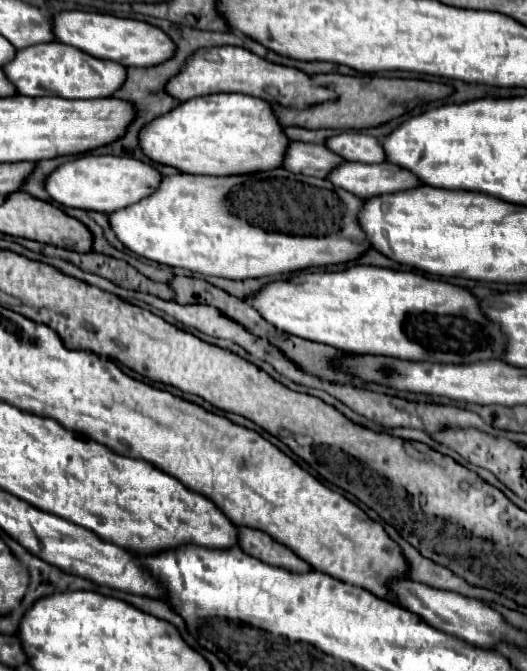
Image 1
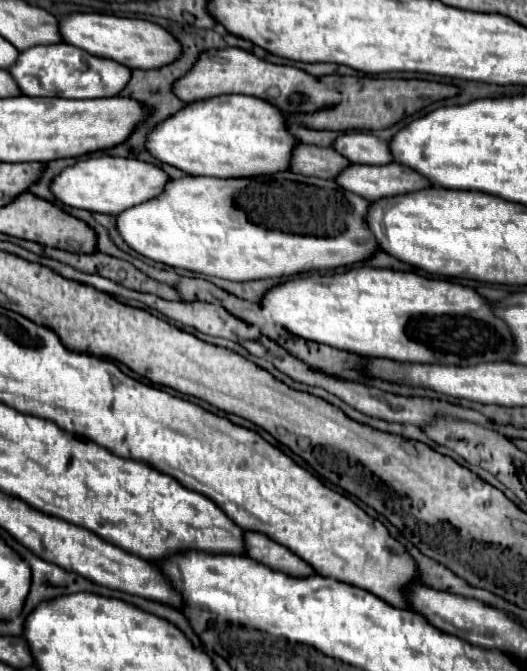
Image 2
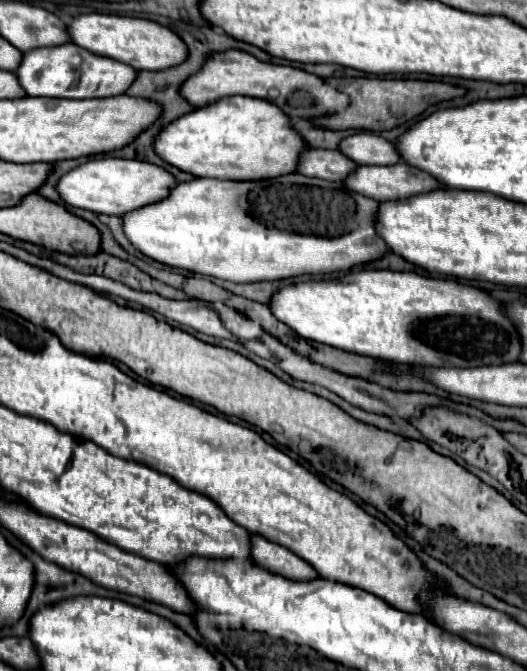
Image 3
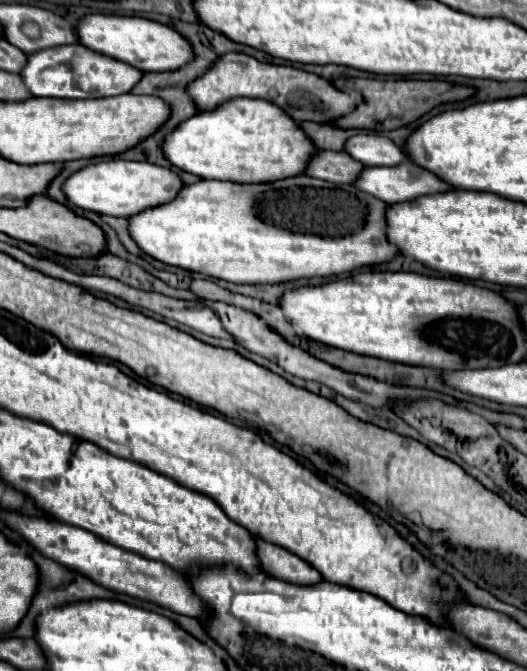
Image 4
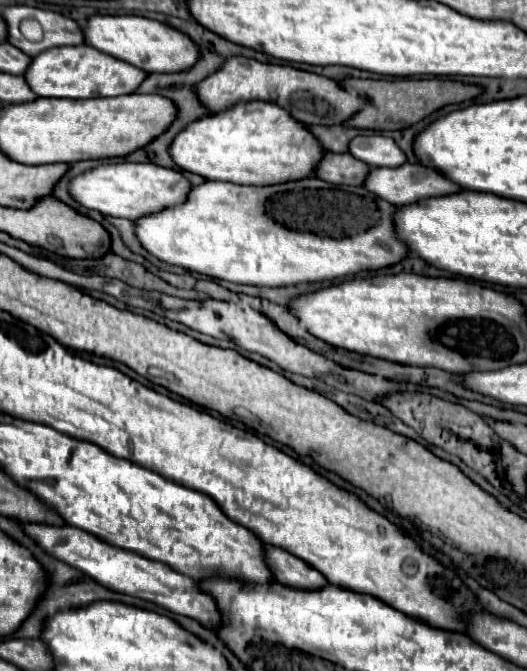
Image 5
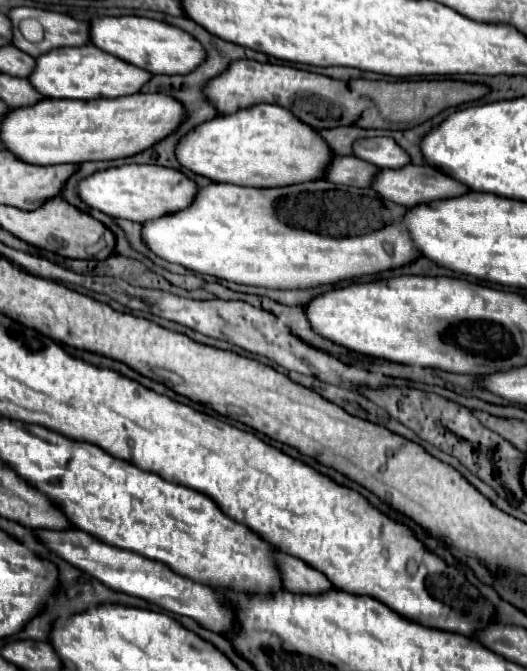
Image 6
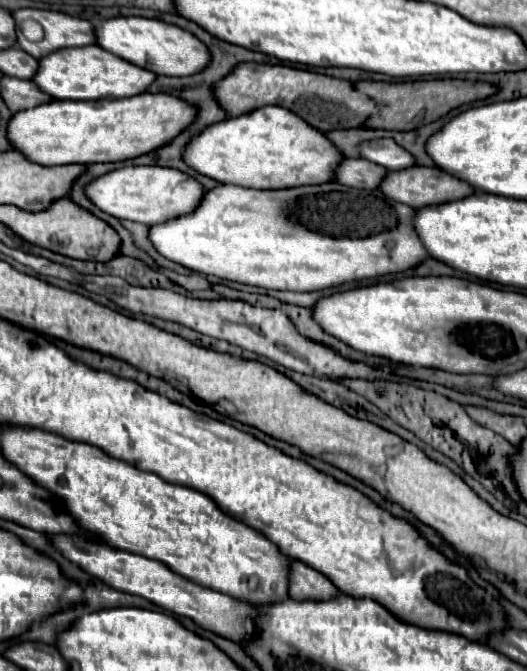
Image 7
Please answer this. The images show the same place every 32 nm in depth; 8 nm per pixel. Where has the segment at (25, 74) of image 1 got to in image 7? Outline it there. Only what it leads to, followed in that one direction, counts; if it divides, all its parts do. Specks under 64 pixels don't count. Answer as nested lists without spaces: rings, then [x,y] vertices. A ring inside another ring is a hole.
[[[84,46],[84,48],[64,48],[56,50],[50,56],[40,60],[40,70],[34,78],[34,82],[56,100],[102,100],[102,98],[124,98],[124,96],[136,96],[150,88],[150,84],[158,76],[140,70],[138,66],[132,66],[124,62],[124,58],[116,58],[108,54],[100,46]]]

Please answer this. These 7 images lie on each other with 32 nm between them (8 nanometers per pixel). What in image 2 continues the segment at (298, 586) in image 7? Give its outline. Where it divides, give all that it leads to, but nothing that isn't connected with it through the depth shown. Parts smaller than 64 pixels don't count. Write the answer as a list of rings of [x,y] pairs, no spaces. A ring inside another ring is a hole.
[[[246,532],[248,556],[272,570],[280,570],[290,576],[312,576],[314,568],[290,552],[286,546],[272,542],[268,536],[258,532]]]

